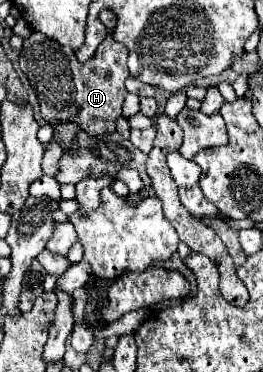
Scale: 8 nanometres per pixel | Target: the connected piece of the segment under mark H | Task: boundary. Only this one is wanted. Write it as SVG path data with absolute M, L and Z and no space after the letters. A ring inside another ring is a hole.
M33 31L31 37L25 39L19 53L19 67L35 89L41 117L47 123L73 121L81 125L89 135L105 135L115 131L115 121L121 117L123 99L127 95L125 79L129 77L129 69L127 47L115 43L113 37L107 37L97 47L93 59L89 59L87 63L79 63L71 47L63 47L43 33Z

